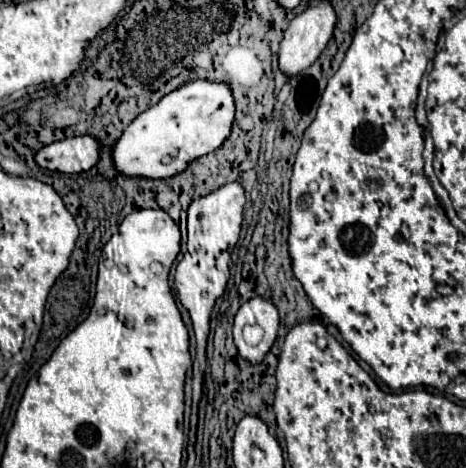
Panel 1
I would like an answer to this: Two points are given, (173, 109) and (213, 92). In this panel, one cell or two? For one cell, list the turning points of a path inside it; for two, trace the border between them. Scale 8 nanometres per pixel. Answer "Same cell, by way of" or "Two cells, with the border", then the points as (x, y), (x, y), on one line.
Same cell, by way of (183, 105)

